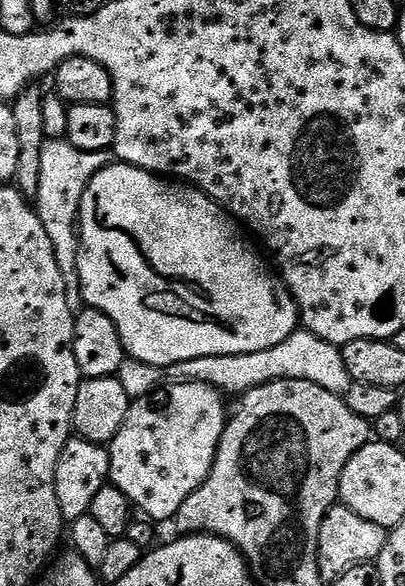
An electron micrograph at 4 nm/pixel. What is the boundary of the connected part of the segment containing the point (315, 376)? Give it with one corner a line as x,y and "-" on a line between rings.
298,328
291,336
287,336
287,340
283,340
283,344
275,344
275,348
263,348
263,352
247,352
235,356
203,356
174,366
166,366
164,369
128,359
121,366
117,377
123,388
126,388
130,399
142,398
145,394
156,390
166,379
209,382
231,396
246,394
251,388
259,388
275,380
307,380
311,384
319,384
319,388
327,388
327,392
342,396
354,384
351,372
347,370
347,364
341,355
341,347
333,346
304,328

